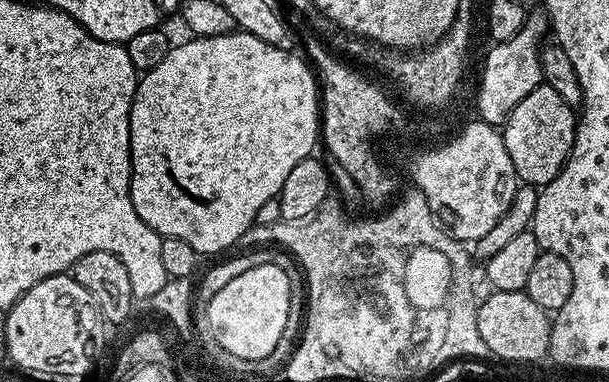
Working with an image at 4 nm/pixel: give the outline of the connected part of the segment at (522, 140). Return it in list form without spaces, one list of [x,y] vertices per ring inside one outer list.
[[[542,83],[509,115],[503,125],[503,135],[507,154],[511,154],[511,162],[517,168],[518,181],[534,186],[544,186],[561,172],[569,151],[573,149],[573,135],[577,132],[575,112],[559,98],[551,86]]]

